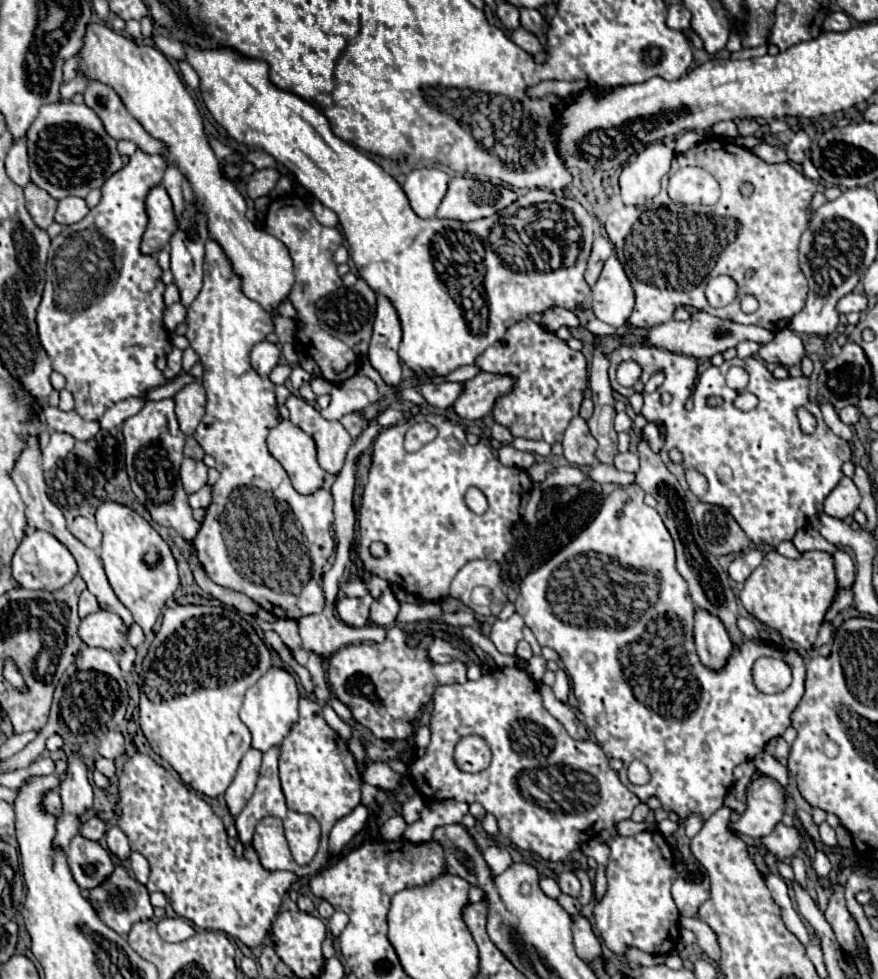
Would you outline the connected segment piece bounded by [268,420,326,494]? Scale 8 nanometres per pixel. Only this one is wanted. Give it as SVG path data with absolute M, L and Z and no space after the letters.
M282 420L270 430L268 450L288 472L292 486L300 494L314 494L314 490L322 488L326 472L316 460L316 444L290 420Z

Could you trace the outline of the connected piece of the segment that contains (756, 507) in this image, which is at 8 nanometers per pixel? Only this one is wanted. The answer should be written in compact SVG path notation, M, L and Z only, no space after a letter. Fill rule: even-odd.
M640 344L620 346L610 352L610 384L626 398L632 392L642 390L654 372L664 372L664 382L660 386L662 390L658 388L644 396L642 414L646 420L654 420L662 426L666 446L662 448L660 456L686 490L688 484L684 472L688 468L694 468L706 476L708 492L696 500L726 508L754 544L770 546L792 540L796 530L808 524L808 518L822 512L822 504L844 476L842 464L850 460L852 452L848 442L826 428L820 408L808 400L808 378L788 376L786 380L778 380L760 360L752 356L744 360L734 358L718 368L718 396L722 396L724 402L716 408L708 408L706 400L690 400L694 394L694 382L698 378L698 364L694 358ZM624 360L634 360L642 368L640 380L630 388L624 388L616 382L616 370ZM730 366L742 366L750 376L748 388L744 390L758 396L758 406L750 412L740 412L732 406L732 400L738 392L726 386L726 370ZM660 392L672 394L672 402L668 406L660 404ZM800 406L810 410L818 420L816 432L812 436L804 436L798 426L796 410ZM672 448L682 452L680 464L668 460L668 452Z

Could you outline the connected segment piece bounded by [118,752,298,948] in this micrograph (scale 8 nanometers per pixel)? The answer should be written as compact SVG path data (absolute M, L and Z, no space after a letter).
M138 752L128 758L124 770L118 774L118 810L118 826L130 838L130 848L140 852L150 862L152 872L146 884L150 892L164 892L174 912L186 920L192 920L202 930L222 930L248 948L258 948L260 944L264 944L272 920L276 918L282 904L282 896L298 880L294 872L264 870L252 846L243 851L242 860L236 860L234 850L228 846L224 824L214 814L212 806L192 790L188 790L184 782L176 780L146 754Z

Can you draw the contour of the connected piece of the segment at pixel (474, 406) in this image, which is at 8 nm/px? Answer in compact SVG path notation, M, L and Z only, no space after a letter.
M480 372L474 378L462 382L462 394L456 398L452 408L466 422L480 420L492 412L496 398L510 392L512 386L514 380L510 376Z

